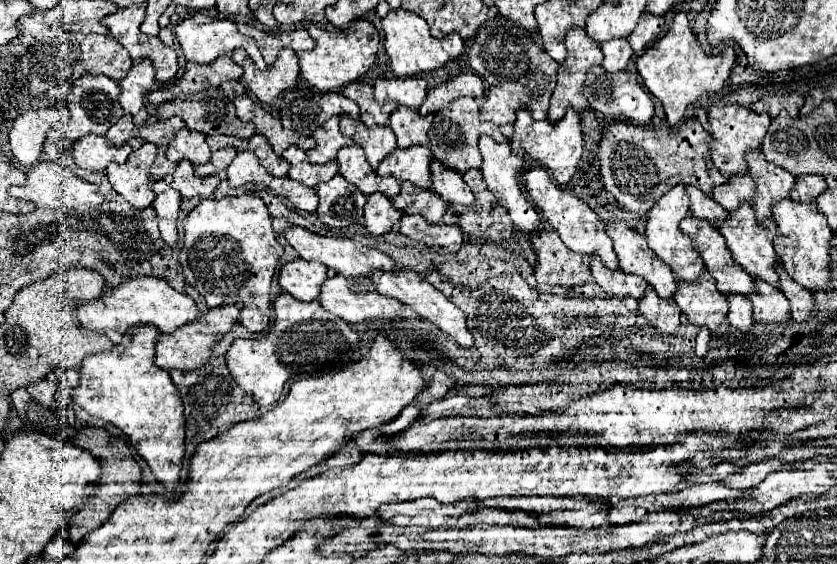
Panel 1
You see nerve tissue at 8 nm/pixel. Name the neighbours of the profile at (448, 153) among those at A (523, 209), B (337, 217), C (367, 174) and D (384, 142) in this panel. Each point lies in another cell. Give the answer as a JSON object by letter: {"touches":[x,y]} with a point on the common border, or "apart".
{"A":{"touches":[479,148]},"B":"apart","C":"apart","D":"apart"}

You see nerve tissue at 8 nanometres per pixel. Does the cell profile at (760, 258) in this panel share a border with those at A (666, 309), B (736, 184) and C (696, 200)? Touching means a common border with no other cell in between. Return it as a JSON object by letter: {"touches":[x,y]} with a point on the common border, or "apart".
{"A":"apart","B":{"touches":[739,206]},"C":{"touches":[724,221]}}

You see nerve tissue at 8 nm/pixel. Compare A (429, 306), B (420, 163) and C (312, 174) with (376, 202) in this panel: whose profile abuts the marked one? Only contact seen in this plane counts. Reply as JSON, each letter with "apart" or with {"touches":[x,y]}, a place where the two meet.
{"A":"apart","B":"apart","C":"apart"}

